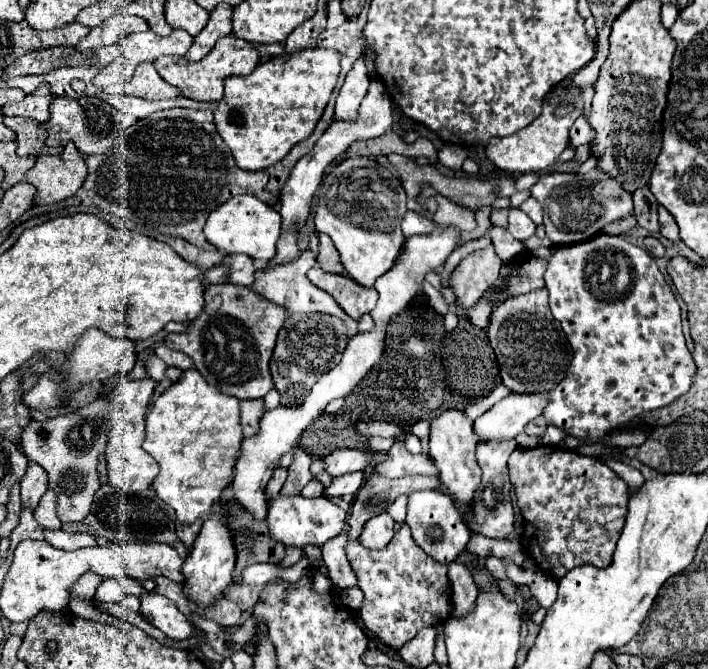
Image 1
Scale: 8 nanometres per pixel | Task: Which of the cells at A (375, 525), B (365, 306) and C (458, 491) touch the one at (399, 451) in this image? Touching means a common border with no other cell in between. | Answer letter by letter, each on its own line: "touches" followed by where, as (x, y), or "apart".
A: apart
B: apart
C: touches (432, 459)

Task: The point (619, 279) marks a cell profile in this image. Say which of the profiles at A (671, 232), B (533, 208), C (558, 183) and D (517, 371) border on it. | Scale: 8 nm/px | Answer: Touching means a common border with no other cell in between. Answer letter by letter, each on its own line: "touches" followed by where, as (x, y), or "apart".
A: apart
B: apart
C: touches (579, 242)
D: touches (565, 337)

